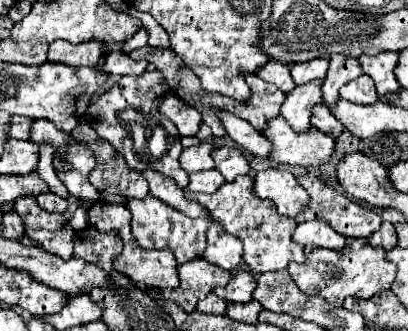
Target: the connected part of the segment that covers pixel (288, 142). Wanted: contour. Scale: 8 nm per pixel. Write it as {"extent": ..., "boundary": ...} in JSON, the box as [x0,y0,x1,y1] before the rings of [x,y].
{"extent":[264,117,336,169],"boundary":[[[280,117],[268,121],[264,135],[272,141],[270,159],[274,163],[300,165],[306,169],[318,169],[318,165],[328,163],[336,145],[330,135],[314,127],[306,133],[294,133]]]}

